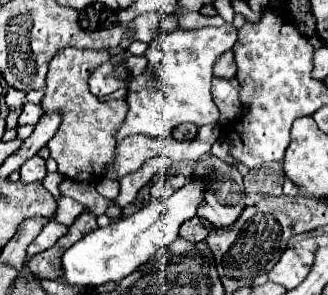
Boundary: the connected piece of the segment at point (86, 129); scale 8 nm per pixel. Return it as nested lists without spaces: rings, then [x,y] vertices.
[[[65,47],[59,51],[51,63],[47,73],[45,97],[41,99],[41,107],[45,113],[59,111],[61,125],[53,139],[47,143],[51,157],[59,163],[61,175],[71,181],[99,183],[105,177],[109,165],[115,159],[115,143],[111,141],[113,131],[125,119],[129,105],[125,101],[99,101],[89,91],[89,75],[93,69],[103,65],[111,55],[107,51],[89,51],[77,47]]]

